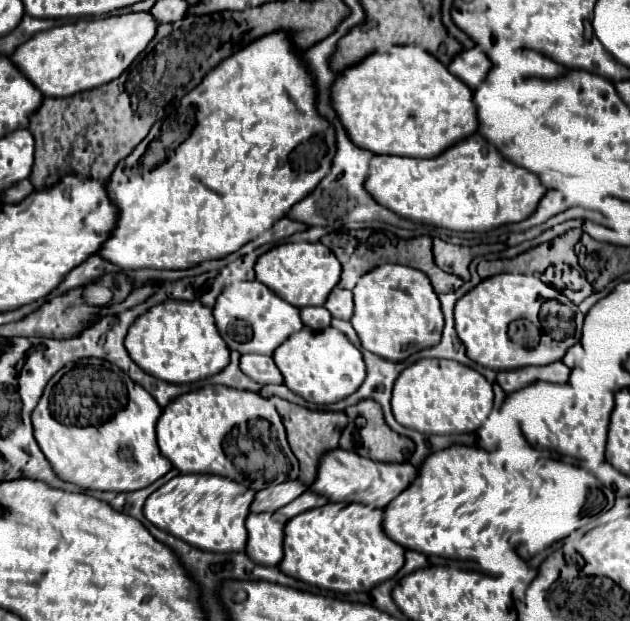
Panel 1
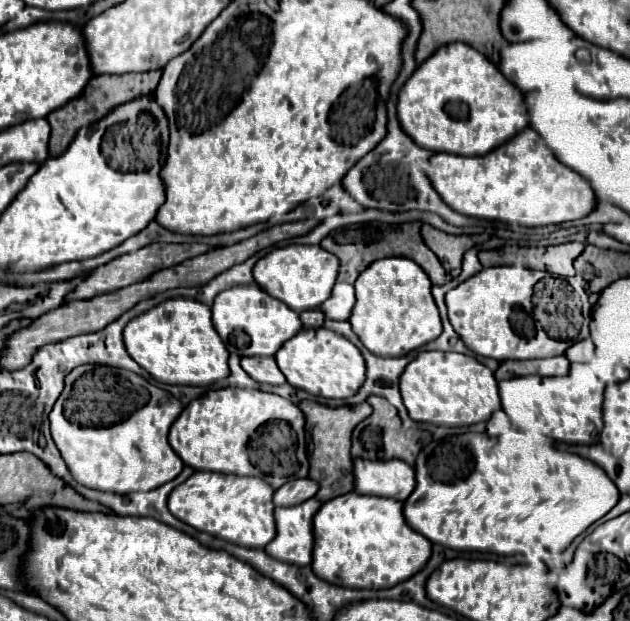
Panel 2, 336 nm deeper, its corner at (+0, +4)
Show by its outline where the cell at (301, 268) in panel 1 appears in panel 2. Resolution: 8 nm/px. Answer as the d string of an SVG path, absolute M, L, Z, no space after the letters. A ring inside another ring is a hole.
M289 244L271 250L263 256L257 266L253 268L253 278L267 294L285 302L291 310L303 312L319 308L323 300L329 298L333 284L337 280L339 260L331 252L323 250L321 246L303 246L303 244Z

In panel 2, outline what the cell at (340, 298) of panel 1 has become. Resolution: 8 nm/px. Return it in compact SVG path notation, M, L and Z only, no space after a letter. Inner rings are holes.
M337 282L333 286L331 296L319 308L323 310L323 314L329 320L349 320L353 304L355 304L355 290L353 290L353 286Z

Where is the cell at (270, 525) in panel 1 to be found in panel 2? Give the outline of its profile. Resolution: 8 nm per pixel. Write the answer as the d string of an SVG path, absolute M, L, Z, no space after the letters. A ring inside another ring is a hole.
M317 498L299 506L277 508L277 536L265 546L267 554L279 558L281 562L309 566L313 554L313 516L319 508L321 502Z

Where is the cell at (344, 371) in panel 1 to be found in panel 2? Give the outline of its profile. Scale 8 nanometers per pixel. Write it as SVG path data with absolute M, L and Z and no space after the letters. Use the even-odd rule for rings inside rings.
M303 328L299 334L295 334L295 338L291 338L279 348L275 360L289 384L313 396L349 398L359 390L365 378L365 362L359 348L341 334L327 328L319 330Z

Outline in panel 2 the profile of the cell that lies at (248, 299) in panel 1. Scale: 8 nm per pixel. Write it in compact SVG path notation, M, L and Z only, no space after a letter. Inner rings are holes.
M257 284L223 290L215 298L211 312L213 326L225 342L227 350L239 356L273 356L289 338L293 338L301 330L299 314L277 298L271 298Z

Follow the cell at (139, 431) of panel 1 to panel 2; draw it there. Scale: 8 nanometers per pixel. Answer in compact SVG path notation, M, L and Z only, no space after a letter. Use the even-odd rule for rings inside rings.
M127 370L127 376L137 386L145 404L137 406L137 410L119 424L105 428L85 428L85 424L75 422L73 414L65 414L63 406L53 406L49 414L53 440L63 454L63 460L67 462L73 478L83 486L115 494L155 490L179 476L179 472L183 470L183 460L167 442L169 428L179 418L183 404L169 392L149 384L139 374Z

